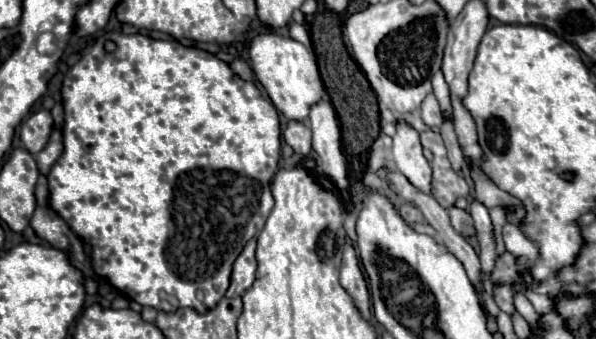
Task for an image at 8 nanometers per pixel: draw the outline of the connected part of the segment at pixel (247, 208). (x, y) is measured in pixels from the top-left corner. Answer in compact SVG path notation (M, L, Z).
M103 32L83 50L79 62L67 72L63 80L61 96L65 108L65 148L49 174L49 206L67 220L79 238L93 246L95 272L107 278L119 292L123 292L127 298L131 296L141 306L153 306L163 312L175 312L179 306L191 306L201 314L215 308L231 284L231 268L235 258L243 246L253 236L257 236L269 216L269 210L273 208L271 178L277 172L281 156L281 124L275 106L255 84L241 80L229 64L205 50L187 48L179 42L155 40L143 34L123 32Z

